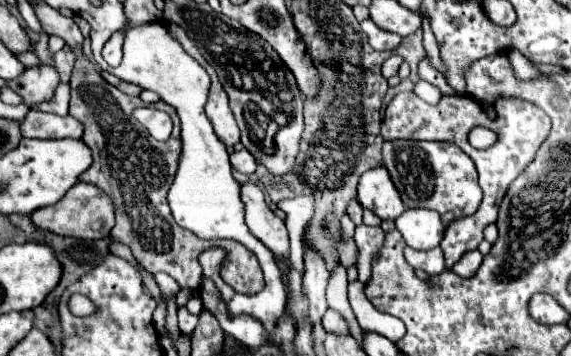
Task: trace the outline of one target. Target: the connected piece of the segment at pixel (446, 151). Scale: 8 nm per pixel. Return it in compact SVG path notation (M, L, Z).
M384 141L382 165L388 169L394 187L398 189L406 207L424 207L438 211L444 225L454 219L470 217L482 203L482 189L472 159L454 143L430 141Z

